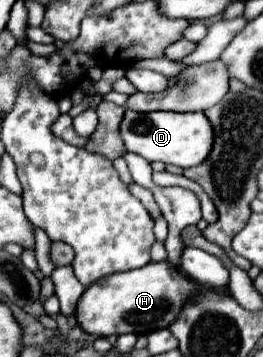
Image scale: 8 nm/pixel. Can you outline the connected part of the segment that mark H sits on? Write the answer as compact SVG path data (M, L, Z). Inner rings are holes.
M169 261L147 263L139 269L101 277L93 285L89 285L81 295L75 319L85 333L95 337L149 333L149 329L161 329L173 323L183 303L193 293L193 281L187 281Z

